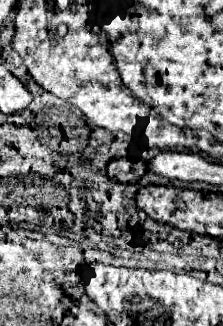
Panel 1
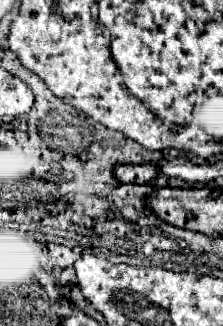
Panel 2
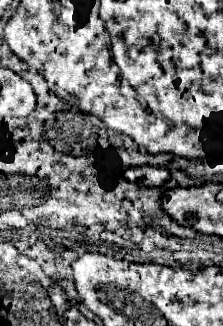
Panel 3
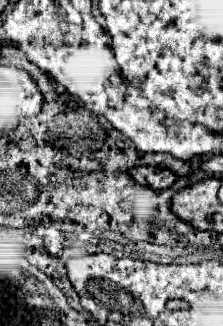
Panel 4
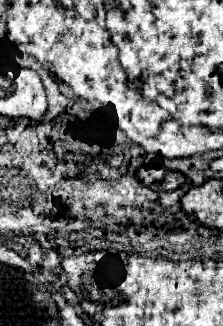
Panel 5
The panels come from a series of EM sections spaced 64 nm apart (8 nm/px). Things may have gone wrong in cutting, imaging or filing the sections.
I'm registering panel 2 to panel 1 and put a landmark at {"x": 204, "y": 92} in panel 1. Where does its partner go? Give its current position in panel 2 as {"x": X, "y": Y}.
{"x": 204, "y": 92}

